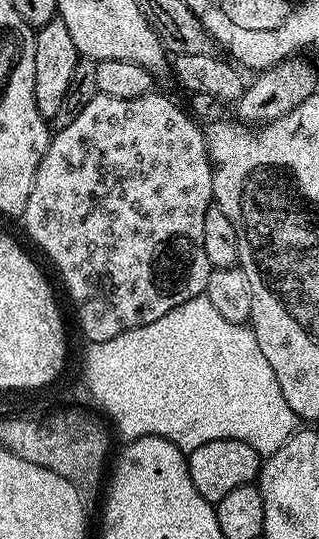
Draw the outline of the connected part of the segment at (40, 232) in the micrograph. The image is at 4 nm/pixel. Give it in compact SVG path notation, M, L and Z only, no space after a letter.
M158 91L128 99L118 99L97 92L76 115L76 119L68 123L68 127L57 130L51 136L50 146L40 159L32 191L28 195L20 221L26 224L27 235L46 252L47 259L58 268L58 273L62 276L67 291L70 292L70 301L78 312L78 325L82 328L83 335L87 337L87 342L107 341L129 329L144 327L160 319L160 315L168 315L168 311L180 307L180 303L188 303L188 299L203 296L206 292L212 266L204 251L204 215L214 196L212 171L210 156L206 150L205 134L199 122L183 106L182 109L176 102L161 97Z

